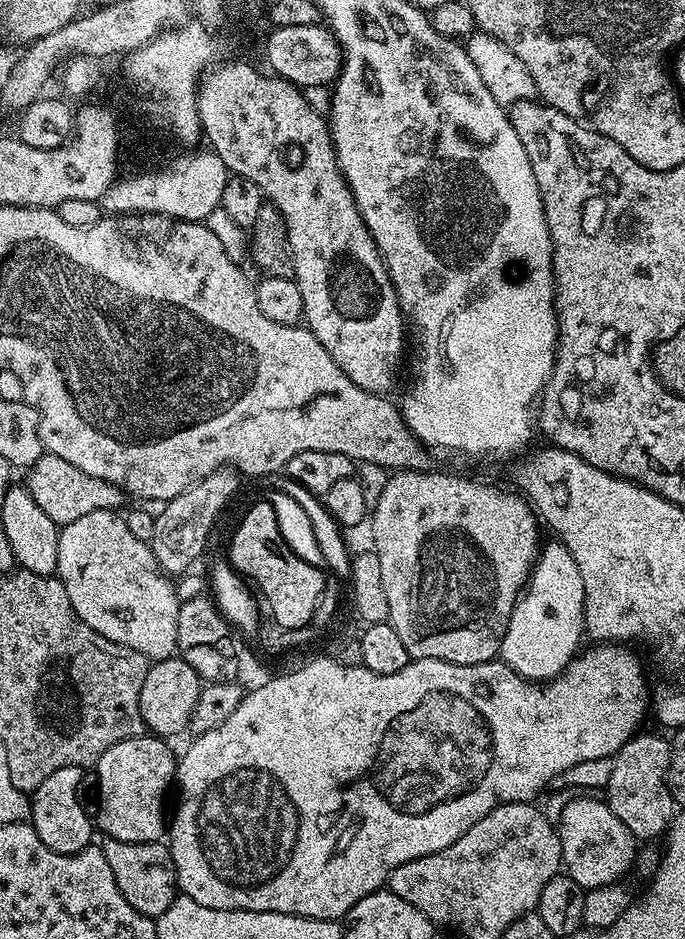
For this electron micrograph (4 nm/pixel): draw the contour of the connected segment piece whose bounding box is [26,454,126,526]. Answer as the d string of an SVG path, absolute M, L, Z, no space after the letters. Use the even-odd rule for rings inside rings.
M51 454L38 458L38 462L27 469L26 487L28 493L46 510L46 514L57 526L70 522L78 522L86 514L94 514L94 510L120 510L125 507L126 493L123 488L114 486L102 478L94 478L78 466L70 466L70 462Z

